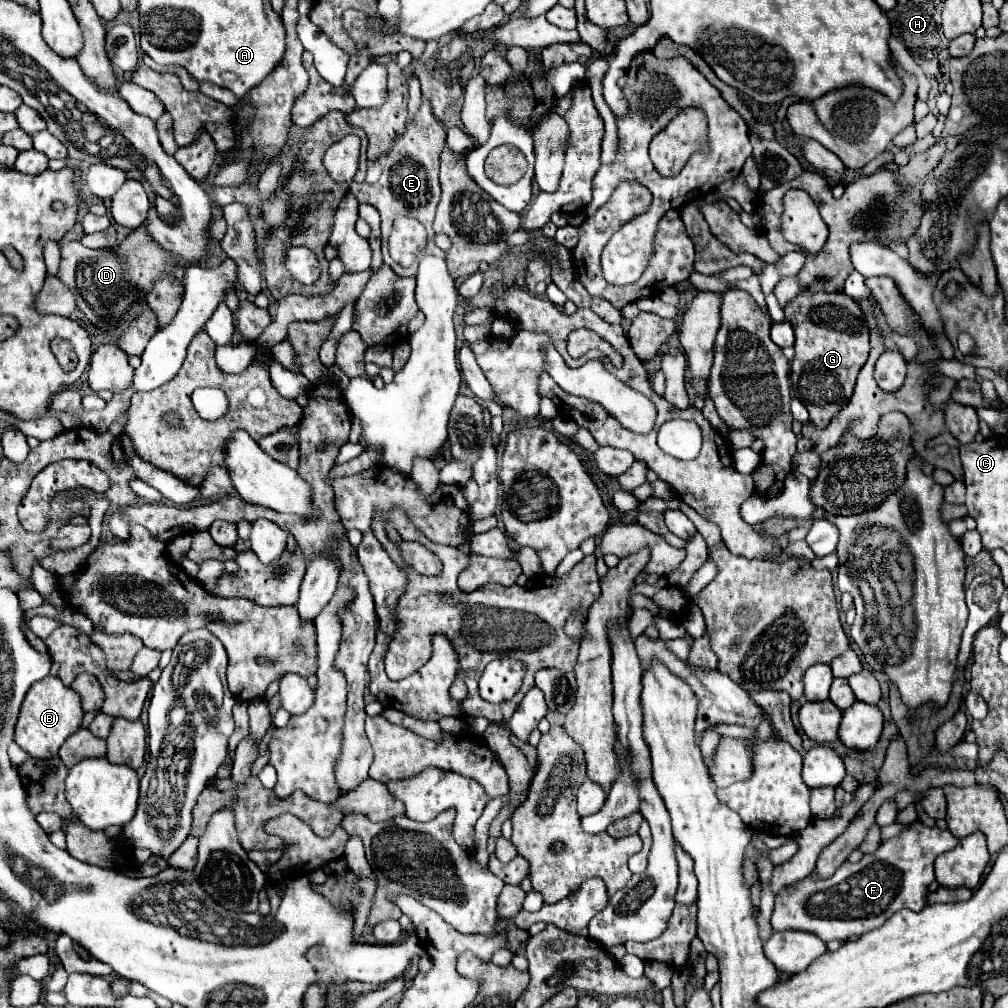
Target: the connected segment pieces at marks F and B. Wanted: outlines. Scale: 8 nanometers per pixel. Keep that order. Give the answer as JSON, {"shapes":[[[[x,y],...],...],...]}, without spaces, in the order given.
{"shapes":[[[[915,822],[899,836],[885,840],[877,852],[865,854],[857,864],[845,862],[831,878],[815,880],[813,874],[795,886],[781,890],[775,896],[771,924],[775,930],[807,930],[815,932],[825,942],[845,942],[853,934],[861,936],[883,926],[883,922],[901,908],[919,912],[927,906],[925,894],[929,892],[929,884],[935,880],[935,858],[953,850],[957,842],[959,838],[949,830],[927,828],[925,824]]],[[[47,676],[43,682],[35,682],[27,692],[17,726],[15,726],[15,742],[33,758],[51,758],[59,752],[61,744],[79,728],[83,718],[79,694],[67,688],[57,676]]]]}

